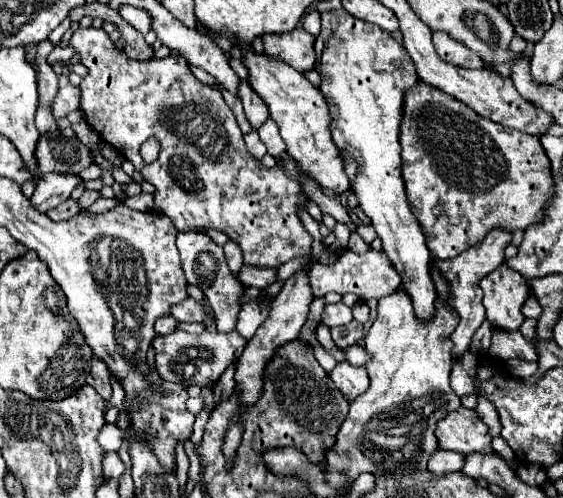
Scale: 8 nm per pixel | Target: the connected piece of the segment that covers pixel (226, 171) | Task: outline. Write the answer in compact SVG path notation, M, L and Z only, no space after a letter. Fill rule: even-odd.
M88 27L88 29L78 29L78 31L74 31L72 37L70 37L70 41L68 41L68 47L76 49L76 51L80 53L82 65L88 69L88 75L86 75L86 77L82 79L82 83L80 83L80 91L82 91L82 105L80 105L80 107L82 107L82 111L84 111L84 115L86 115L88 125L90 125L96 133L100 133L102 139L108 141L124 159L128 159L128 161L136 167L136 171L142 173L144 181L148 181L148 183L152 183L152 185L156 187L154 209L160 211L160 213L164 213L164 215L168 215L168 217L172 219L172 223L176 225L178 231L186 231L186 229L188 229L188 231L190 231L190 229L194 229L194 231L218 229L218 231L226 233L228 237L232 237L234 241L238 239L238 245L240 245L240 249L244 251L244 263L248 263L248 265L258 265L258 267L274 267L274 269L276 269L276 267L280 267L282 263L286 263L286 261L290 261L290 259L296 259L296 257L302 257L302 255L308 255L308 253L310 253L312 235L304 229L304 225L300 223L300 219L298 219L298 215L296 215L296 207L298 207L298 205L306 205L306 201L308 201L308 197L302 193L298 181L286 177L286 175L282 173L282 169L278 169L278 167L264 169L264 167L260 165L260 161L254 159L254 157L246 151L246 145L244 145L244 141L242 141L242 131L240 131L240 127L238 127L238 123L236 123L236 119L234 119L234 113L232 113L230 107L224 103L220 91L214 89L214 87L202 85L202 83L190 73L188 63L186 63L182 57L172 57L172 55L170 55L170 57L166 57L166 59L152 59L152 63L142 63L142 61L130 59L130 57L124 53L124 49L118 49L118 47L116 47L116 43L108 37L108 33L106 33L104 29L96 29L96 27ZM150 137L156 137L156 139L160 141L160 155L158 155L158 163L146 165L146 163L142 161L142 157L140 157L140 147L142 147L142 143L144 143L146 139L150 139Z

